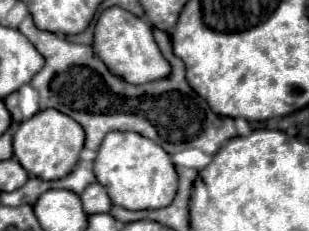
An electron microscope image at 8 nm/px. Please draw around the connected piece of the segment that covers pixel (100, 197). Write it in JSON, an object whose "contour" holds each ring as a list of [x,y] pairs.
{"contour":[[[93,182],[83,190],[81,202],[87,214],[99,214],[111,210],[111,198],[107,196],[107,190],[99,182]]]}

